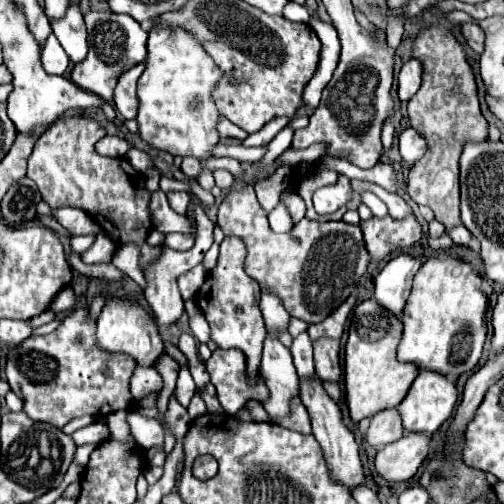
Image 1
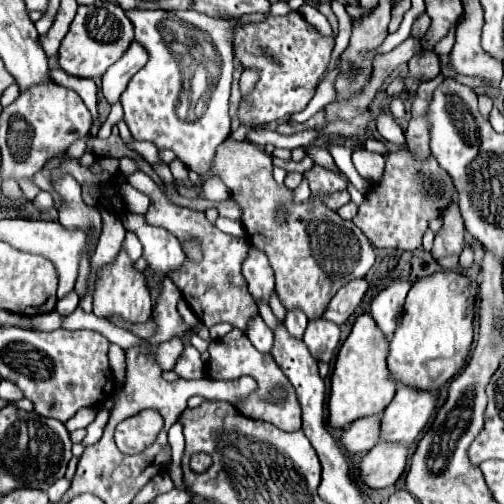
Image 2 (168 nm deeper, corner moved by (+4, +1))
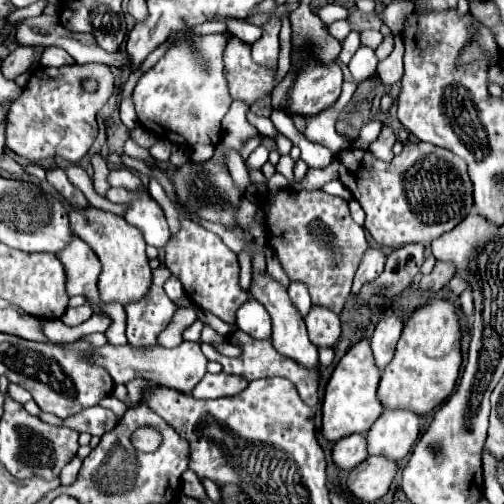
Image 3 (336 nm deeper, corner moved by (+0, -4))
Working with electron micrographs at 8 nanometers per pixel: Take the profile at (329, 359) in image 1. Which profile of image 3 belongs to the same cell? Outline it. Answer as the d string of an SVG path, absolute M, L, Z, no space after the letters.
M311 307L311 313L307 317L307 331L309 341L315 347L335 347L341 335L341 323L339 315L335 315L329 309L323 307Z

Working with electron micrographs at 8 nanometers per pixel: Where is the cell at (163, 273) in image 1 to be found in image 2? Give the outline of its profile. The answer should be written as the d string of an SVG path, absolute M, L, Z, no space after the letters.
M127 210L127 216L123 216L123 226L143 244L143 258L149 262L149 268L155 274L169 274L183 264L185 252L179 240L165 228L147 224L145 214L133 214Z

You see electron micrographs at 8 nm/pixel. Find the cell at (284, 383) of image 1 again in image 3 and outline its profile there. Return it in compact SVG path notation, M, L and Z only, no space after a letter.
M249 299L245 305L241 305L237 313L237 327L245 333L251 333L253 339L269 339L271 337L271 319L267 317L267 311L257 299Z

